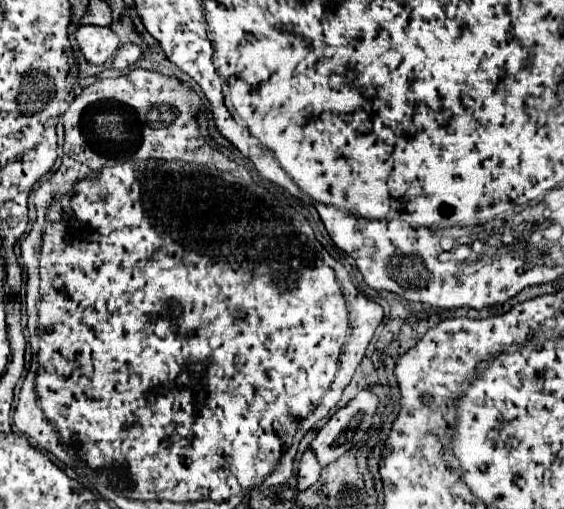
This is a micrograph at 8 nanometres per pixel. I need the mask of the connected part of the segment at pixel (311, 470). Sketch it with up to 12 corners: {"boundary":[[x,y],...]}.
{"boundary":[[306,450],[298,462],[298,490],[320,478],[314,452]]}

